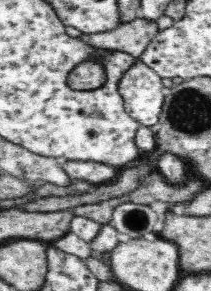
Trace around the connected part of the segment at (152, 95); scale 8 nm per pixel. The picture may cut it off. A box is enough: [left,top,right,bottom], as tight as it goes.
[118,58,165,128]

